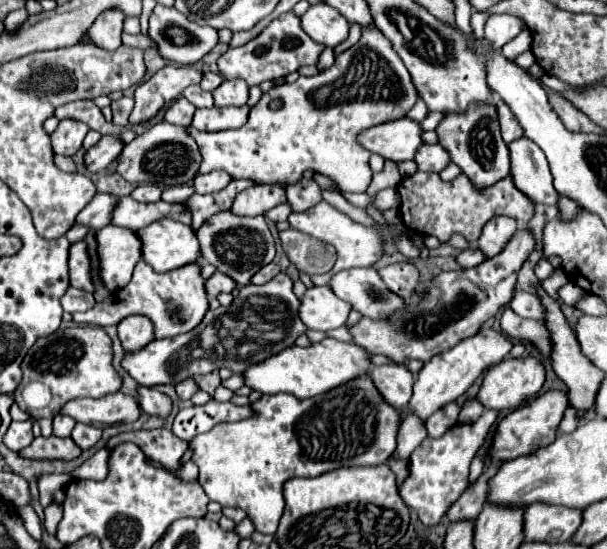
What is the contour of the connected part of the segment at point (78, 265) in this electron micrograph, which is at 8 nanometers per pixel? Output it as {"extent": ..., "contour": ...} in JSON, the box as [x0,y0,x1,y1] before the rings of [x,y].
{"extent":[69,242,95,292],"contour":[[[85,242],[71,244],[71,248],[69,248],[69,274],[71,274],[73,288],[95,292],[95,286],[91,280],[91,258],[87,254]]]}

